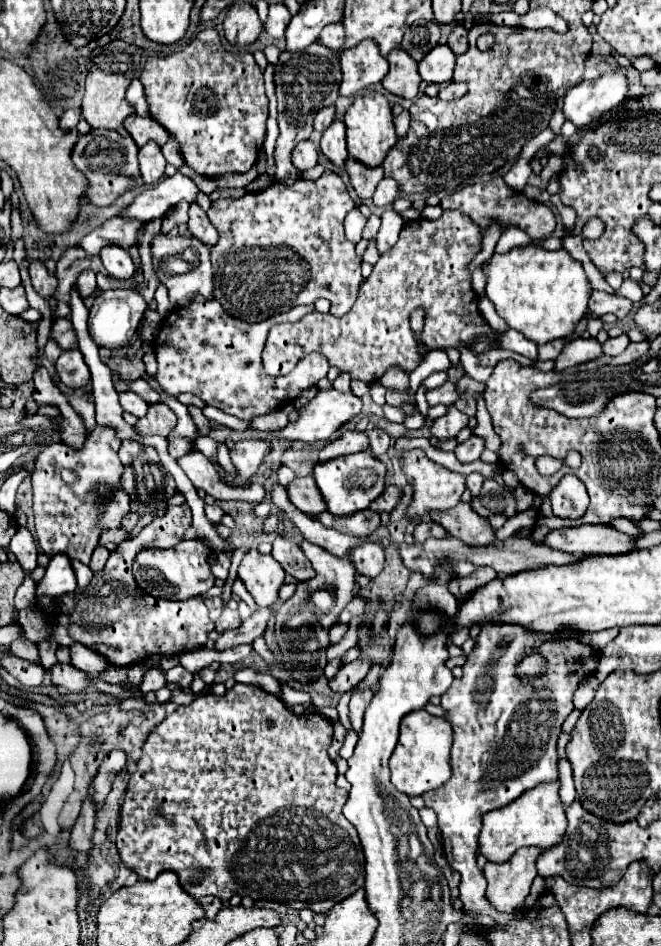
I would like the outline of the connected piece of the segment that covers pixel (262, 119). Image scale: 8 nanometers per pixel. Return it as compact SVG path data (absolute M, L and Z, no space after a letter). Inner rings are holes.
M206 28L200 30L200 34L180 52L148 56L140 82L144 84L150 116L178 140L180 154L192 170L206 178L220 178L230 172L248 172L254 168L266 136L268 98L264 94L262 70L250 52L224 50L218 32L214 28Z

